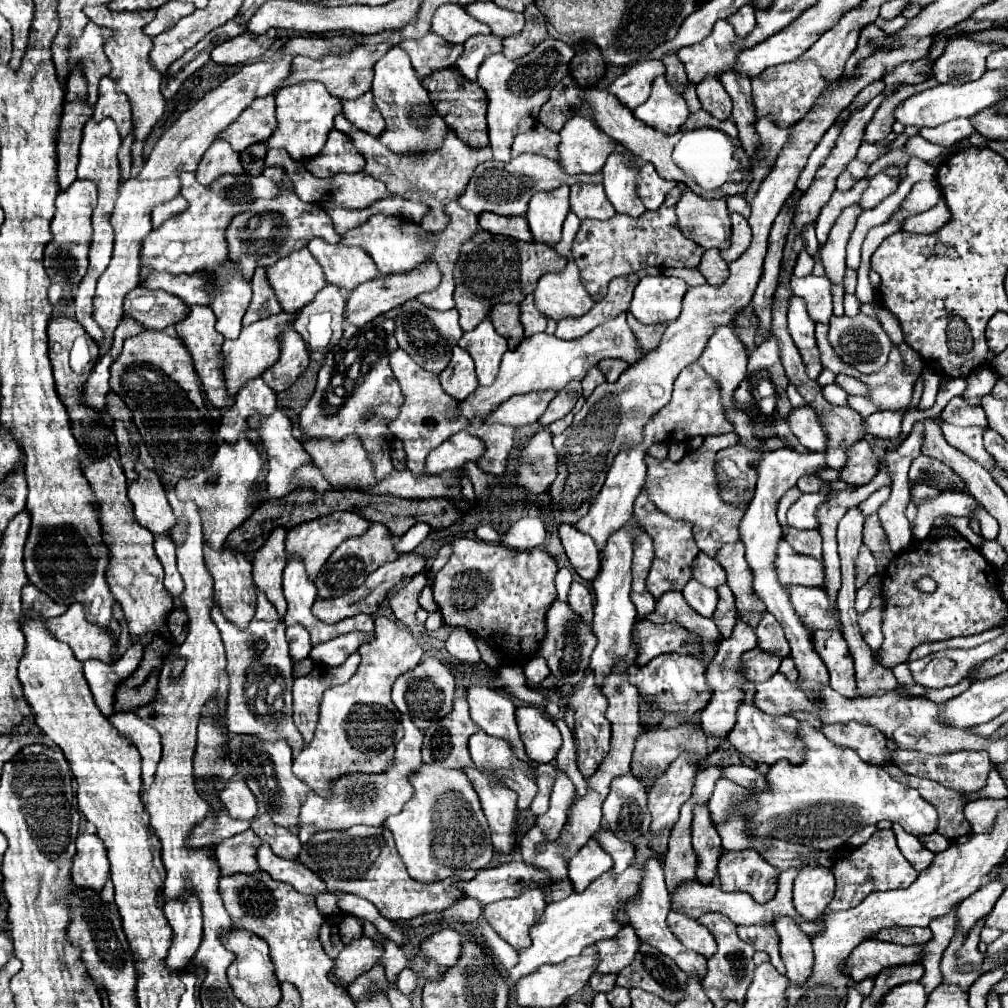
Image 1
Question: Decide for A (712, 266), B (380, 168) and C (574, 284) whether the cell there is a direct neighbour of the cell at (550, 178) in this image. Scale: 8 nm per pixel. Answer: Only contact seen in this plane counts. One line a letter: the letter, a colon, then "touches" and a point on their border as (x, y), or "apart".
A: apart
B: touches (472, 176)
C: apart

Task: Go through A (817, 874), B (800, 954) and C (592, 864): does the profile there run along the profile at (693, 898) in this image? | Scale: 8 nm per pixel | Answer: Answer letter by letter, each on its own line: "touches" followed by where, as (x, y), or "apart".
A: touches (794, 904)
B: touches (794, 923)
C: apart

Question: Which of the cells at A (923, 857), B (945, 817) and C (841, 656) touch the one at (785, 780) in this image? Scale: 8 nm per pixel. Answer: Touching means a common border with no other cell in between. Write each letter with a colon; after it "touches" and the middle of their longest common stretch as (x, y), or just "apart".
A: touches (905, 829)
B: touches (917, 792)
C: apart

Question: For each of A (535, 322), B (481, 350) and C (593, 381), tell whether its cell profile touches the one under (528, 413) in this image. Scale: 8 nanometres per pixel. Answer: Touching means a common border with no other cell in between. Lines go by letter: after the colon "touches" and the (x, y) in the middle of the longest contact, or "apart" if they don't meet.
A: apart
B: apart
C: apart

